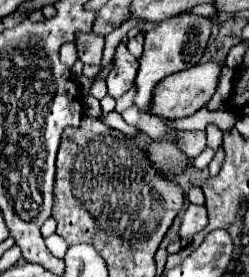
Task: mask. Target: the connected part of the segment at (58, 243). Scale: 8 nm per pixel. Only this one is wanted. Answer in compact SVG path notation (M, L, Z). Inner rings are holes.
M58 234L48 236L48 238L46 238L46 246L52 250L52 254L54 254L56 258L64 260L64 254L66 254L66 250L68 250L68 244L66 244L62 238L58 238Z

